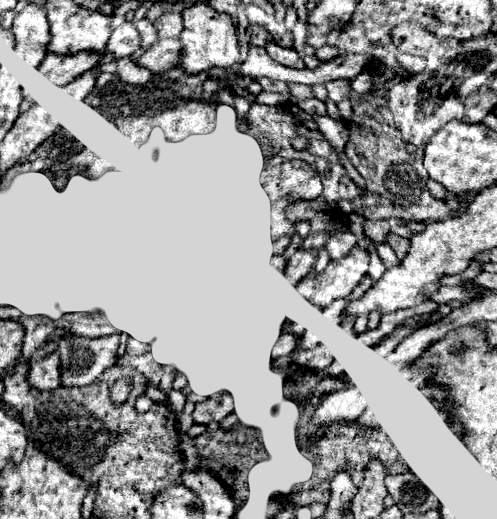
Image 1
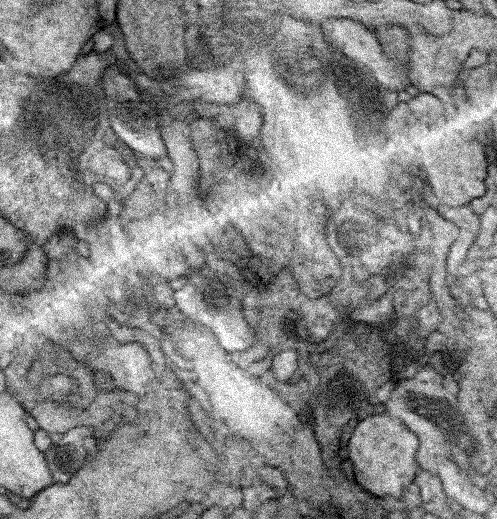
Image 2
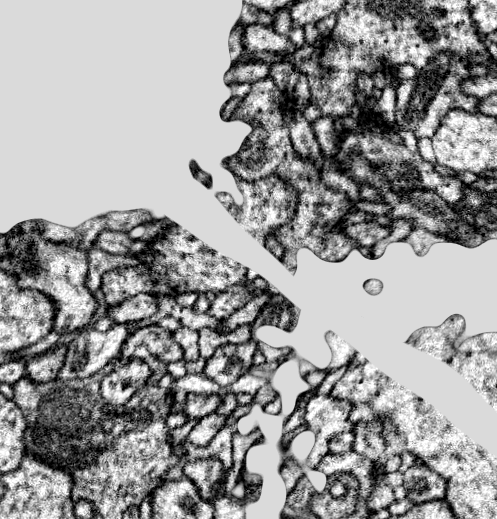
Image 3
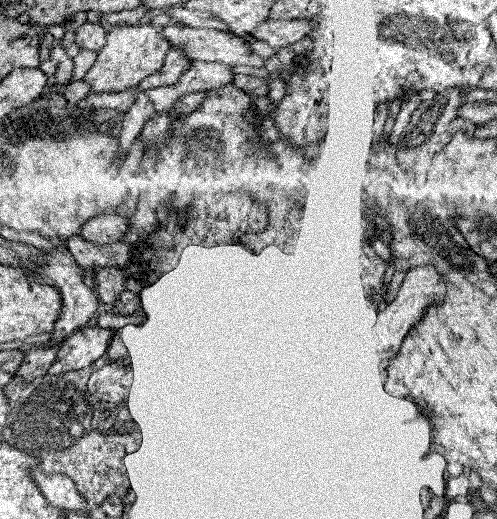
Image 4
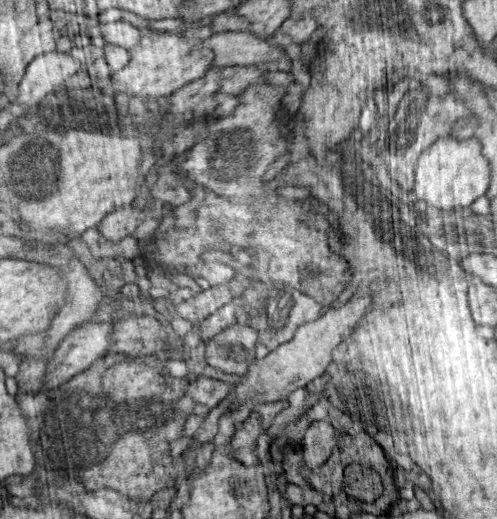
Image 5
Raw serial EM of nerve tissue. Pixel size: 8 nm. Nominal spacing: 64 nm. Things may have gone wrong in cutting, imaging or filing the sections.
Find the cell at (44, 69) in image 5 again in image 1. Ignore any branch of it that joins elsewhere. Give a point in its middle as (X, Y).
(32, 127)

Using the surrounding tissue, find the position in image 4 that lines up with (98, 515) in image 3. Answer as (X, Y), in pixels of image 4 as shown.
(73, 499)

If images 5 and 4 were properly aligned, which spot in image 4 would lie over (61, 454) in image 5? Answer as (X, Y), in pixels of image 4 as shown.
(28, 437)

